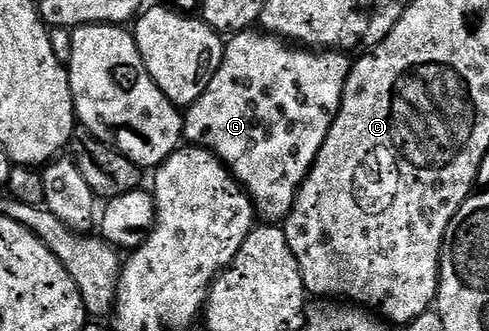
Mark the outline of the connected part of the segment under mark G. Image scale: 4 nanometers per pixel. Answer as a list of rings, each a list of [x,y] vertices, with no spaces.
[[[258,28],[249,30],[239,30],[225,43],[222,59],[220,60],[220,68],[216,68],[216,76],[212,76],[212,84],[208,84],[208,88],[200,96],[200,100],[196,100],[191,106],[185,107],[184,117],[182,120],[182,136],[183,139],[191,146],[198,146],[201,150],[213,150],[216,157],[226,165],[226,169],[233,174],[239,186],[249,194],[250,199],[254,202],[254,209],[259,215],[262,214],[267,223],[278,224],[290,215],[290,209],[294,206],[294,201],[298,195],[302,182],[310,174],[312,164],[316,160],[316,156],[320,152],[320,148],[324,144],[324,140],[328,136],[328,132],[332,128],[334,118],[338,114],[338,109],[342,103],[344,96],[344,88],[346,81],[350,75],[352,65],[351,59],[342,52],[315,52],[310,48],[299,48],[297,45],[291,44],[276,34],[267,34]]]

